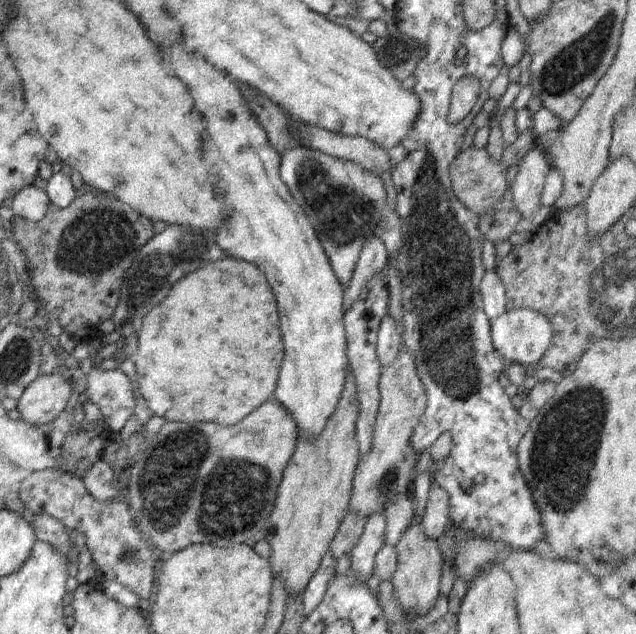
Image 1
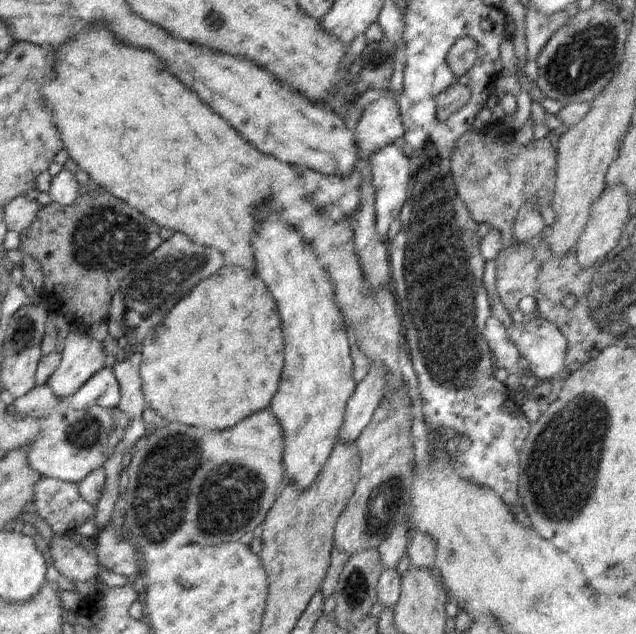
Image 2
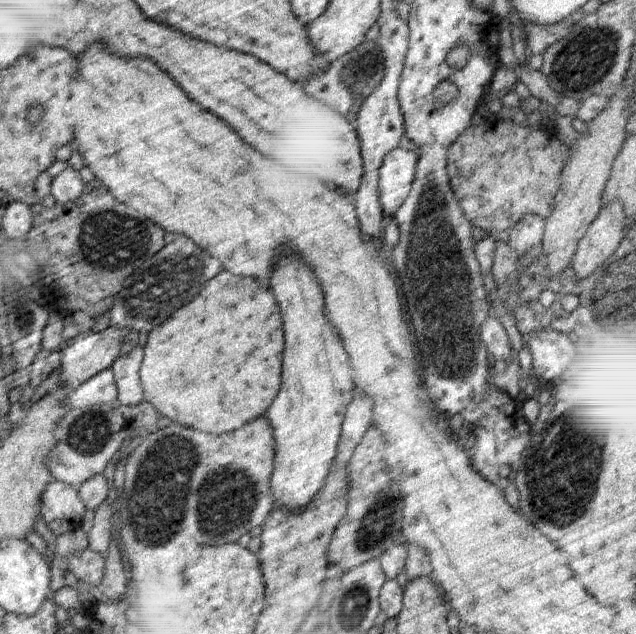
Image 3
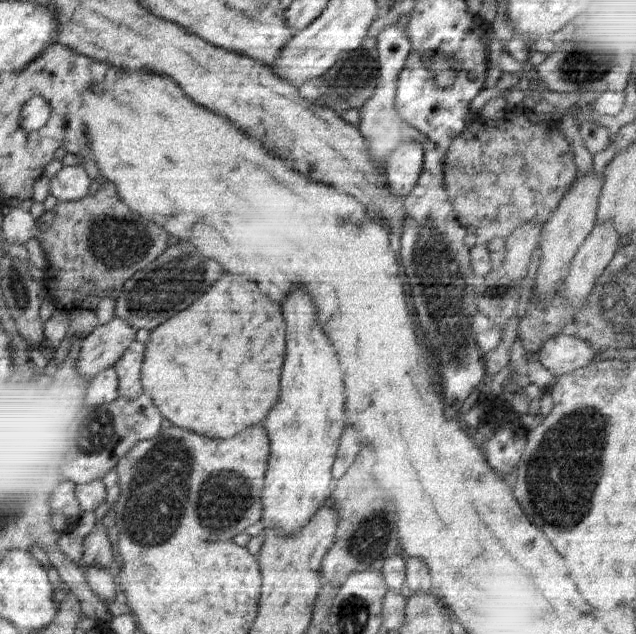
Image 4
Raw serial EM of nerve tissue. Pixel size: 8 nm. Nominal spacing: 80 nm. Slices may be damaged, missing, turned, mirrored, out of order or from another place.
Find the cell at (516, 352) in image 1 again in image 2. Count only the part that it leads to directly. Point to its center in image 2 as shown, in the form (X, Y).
(544, 348)

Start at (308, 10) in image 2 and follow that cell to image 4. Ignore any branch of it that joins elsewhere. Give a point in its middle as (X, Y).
(312, 0)

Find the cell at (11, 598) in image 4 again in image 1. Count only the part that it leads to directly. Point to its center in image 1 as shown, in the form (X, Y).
(1, 539)

